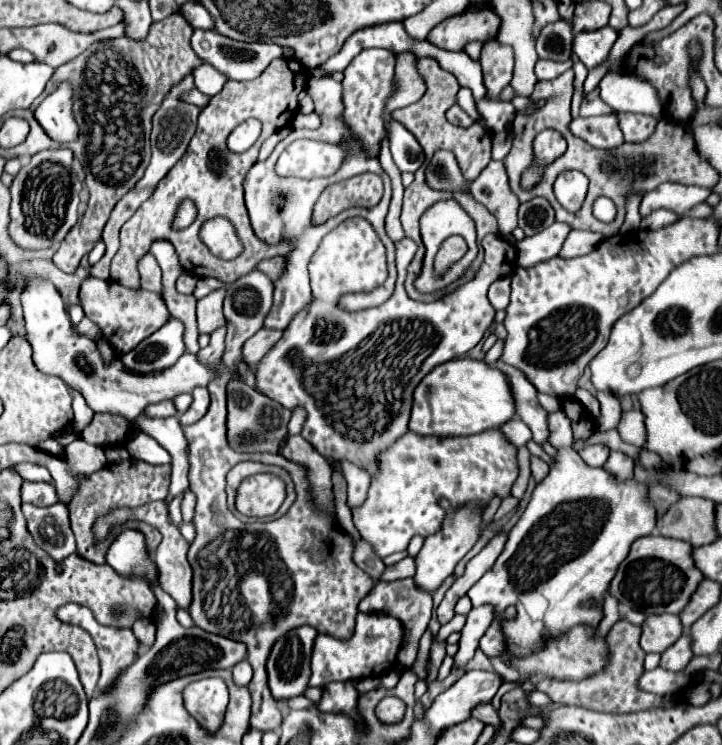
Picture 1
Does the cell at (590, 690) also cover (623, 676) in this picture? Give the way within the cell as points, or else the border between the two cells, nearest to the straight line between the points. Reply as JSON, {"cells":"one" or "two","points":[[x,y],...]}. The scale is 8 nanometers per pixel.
{"cells":"one","points":[[610,686]]}

